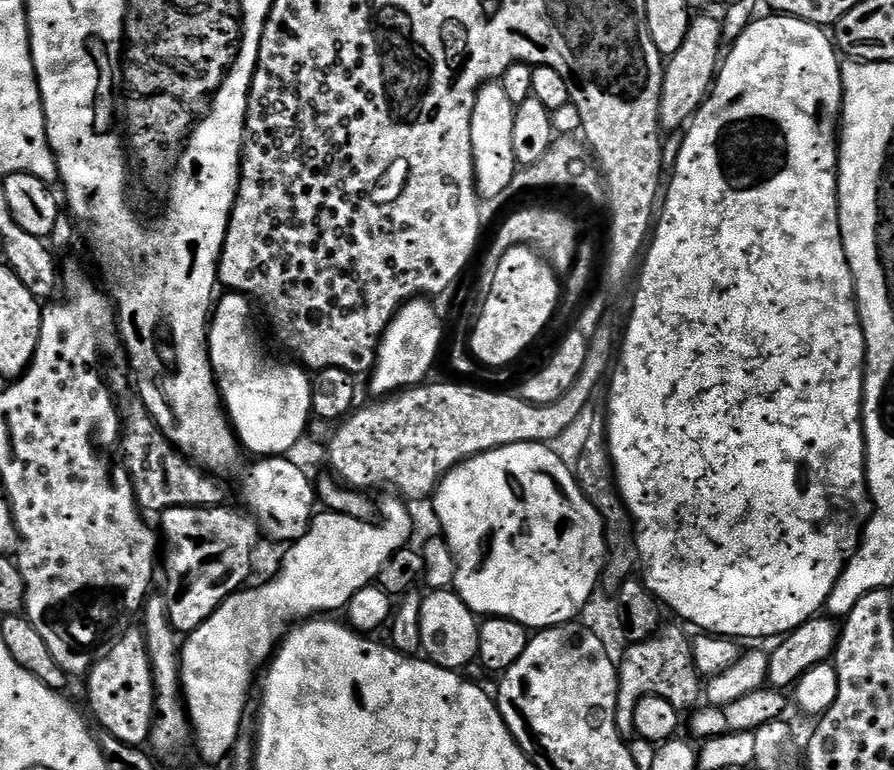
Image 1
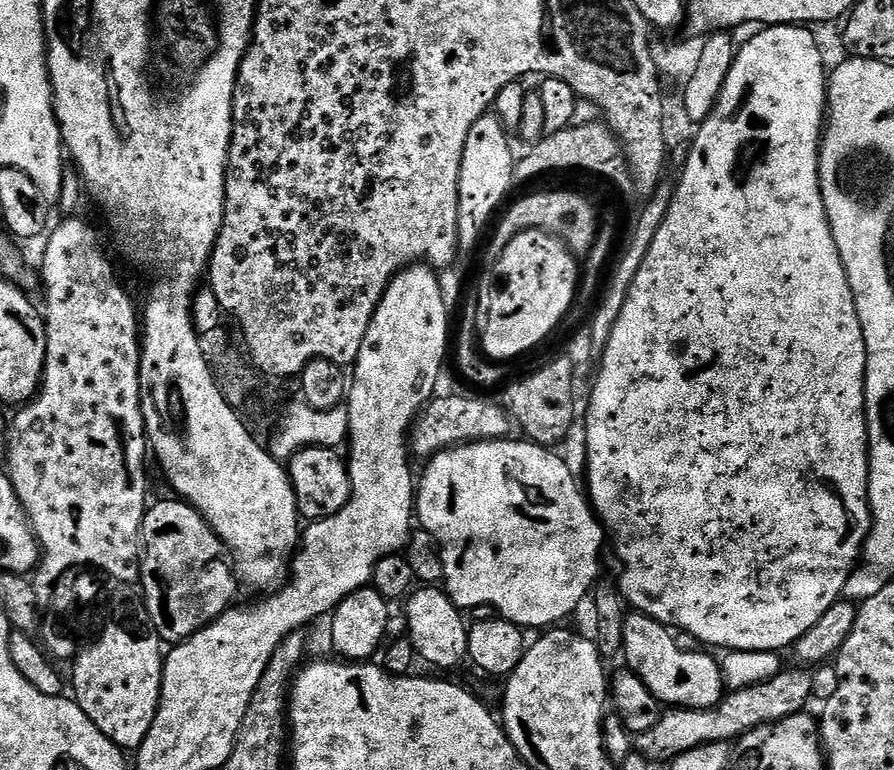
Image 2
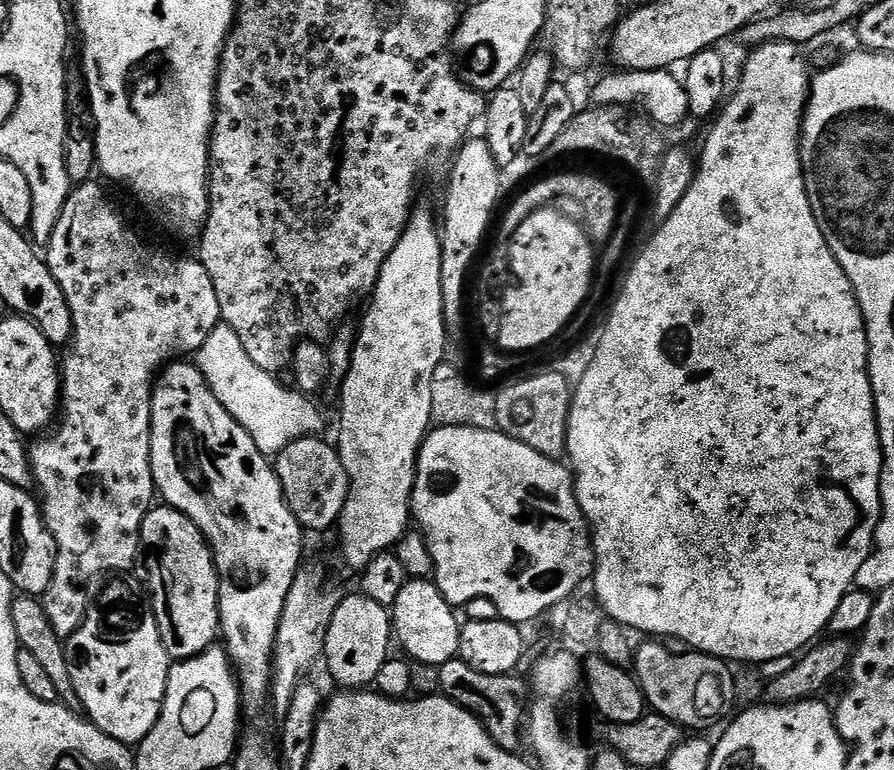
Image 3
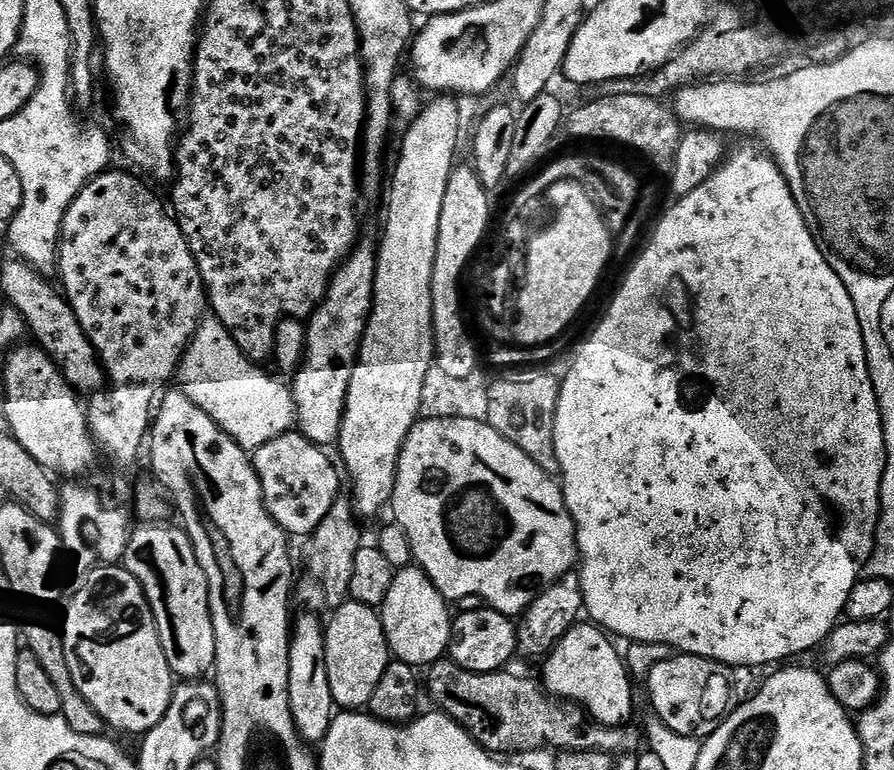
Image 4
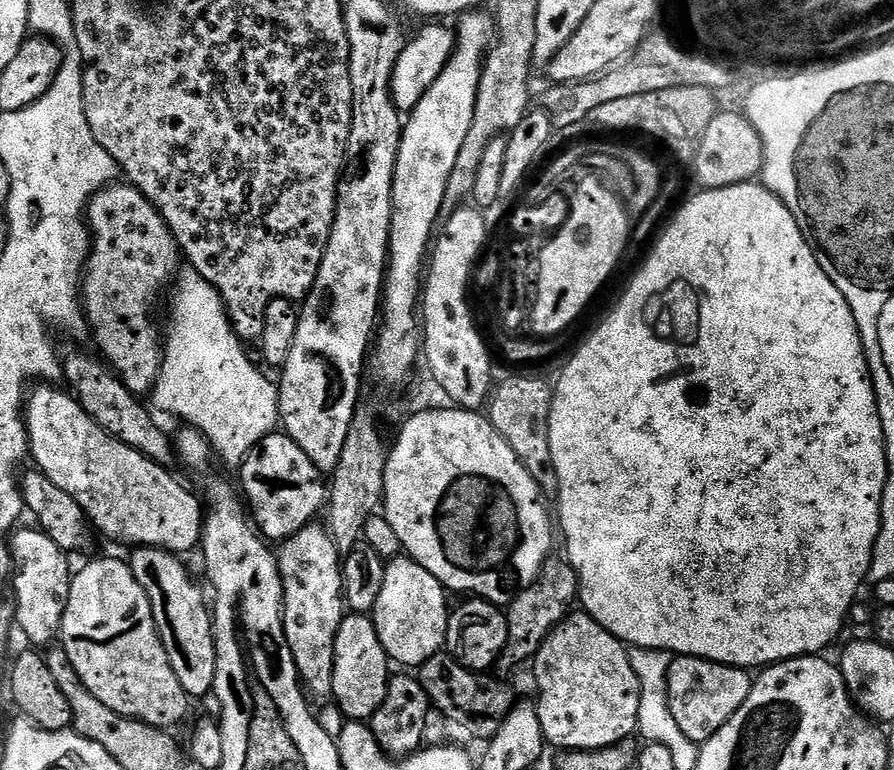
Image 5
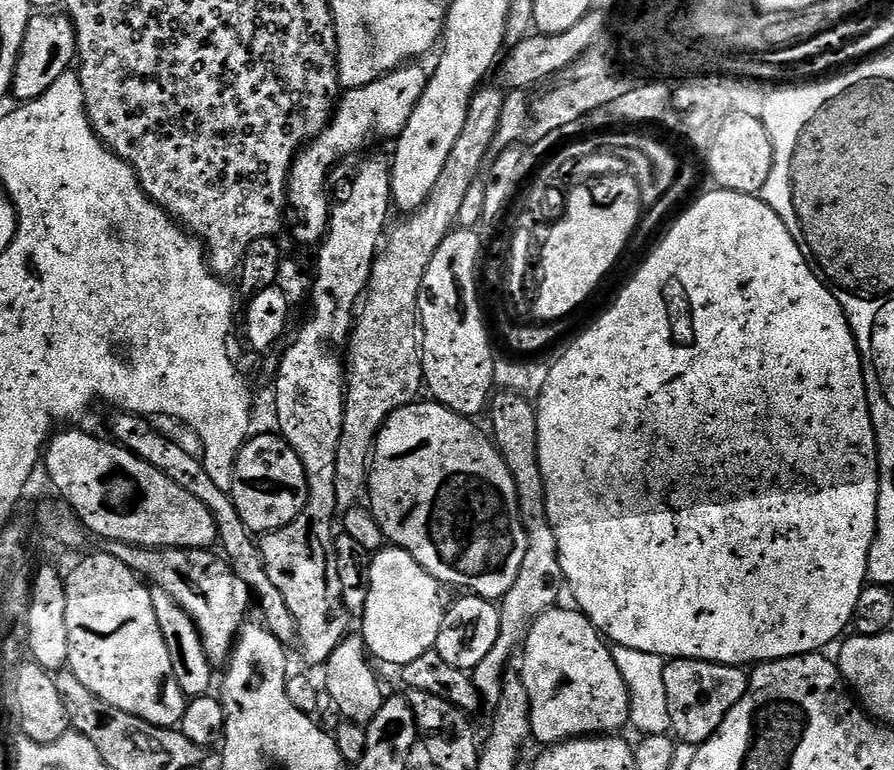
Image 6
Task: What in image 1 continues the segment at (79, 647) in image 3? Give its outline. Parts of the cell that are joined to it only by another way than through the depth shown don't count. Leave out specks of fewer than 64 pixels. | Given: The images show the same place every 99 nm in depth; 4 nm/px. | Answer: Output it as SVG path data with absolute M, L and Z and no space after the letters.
M139 627L128 630L129 628L88 669L88 704L96 715L95 723L99 727L105 728L122 742L144 746L149 743L152 732L156 695L143 631Z

